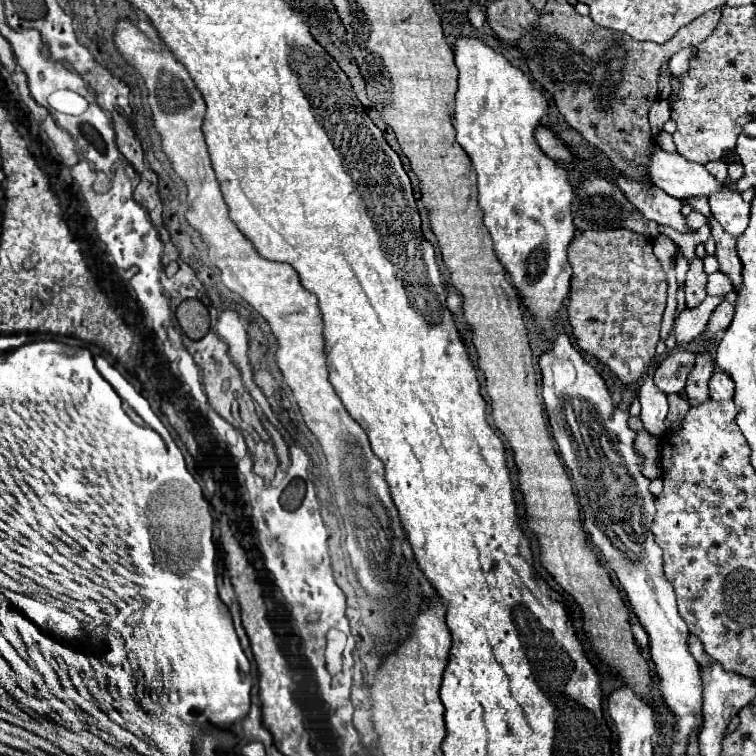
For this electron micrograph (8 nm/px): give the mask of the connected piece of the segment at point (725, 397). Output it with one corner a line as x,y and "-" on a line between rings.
716,371
710,379
710,397
714,401
730,401
734,395
734,383
724,371

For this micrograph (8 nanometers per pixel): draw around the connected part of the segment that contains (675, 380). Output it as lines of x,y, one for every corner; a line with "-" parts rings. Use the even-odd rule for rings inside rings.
678,347
676,351
670,351
666,359
660,361
654,373
654,383
668,395
682,393
694,363
696,363
696,353
686,347

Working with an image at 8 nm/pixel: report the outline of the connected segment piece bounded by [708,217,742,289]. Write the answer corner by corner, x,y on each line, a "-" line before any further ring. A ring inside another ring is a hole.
710,217
708,223
712,227
712,237
716,241
714,257
720,263
720,271
732,281
734,289
740,289
742,263
740,263
740,257
738,257
738,251
736,251
736,239
732,239
732,235
728,235
714,217

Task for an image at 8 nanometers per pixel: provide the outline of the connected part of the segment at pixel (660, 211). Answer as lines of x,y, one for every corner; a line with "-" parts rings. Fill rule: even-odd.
614,177
614,181
624,191
628,201
634,203
648,219
668,225
678,233
694,233
688,229
688,217
682,213
684,203
680,199
672,199
658,187
646,189
642,183
636,183
628,177

